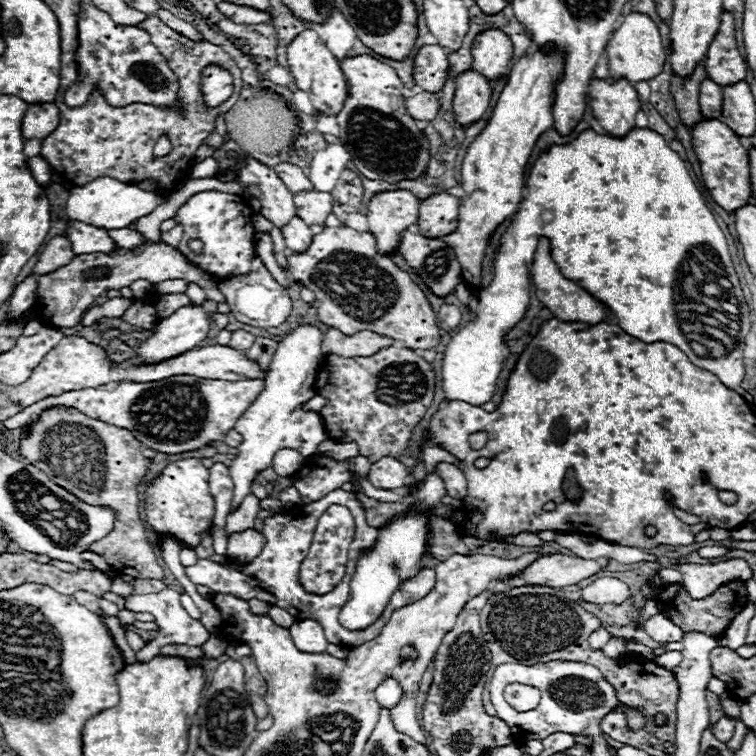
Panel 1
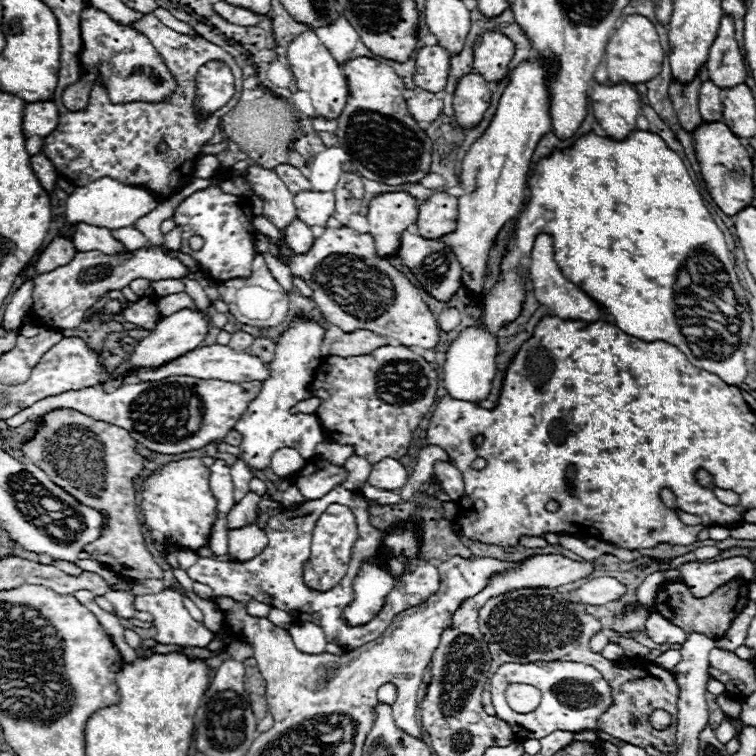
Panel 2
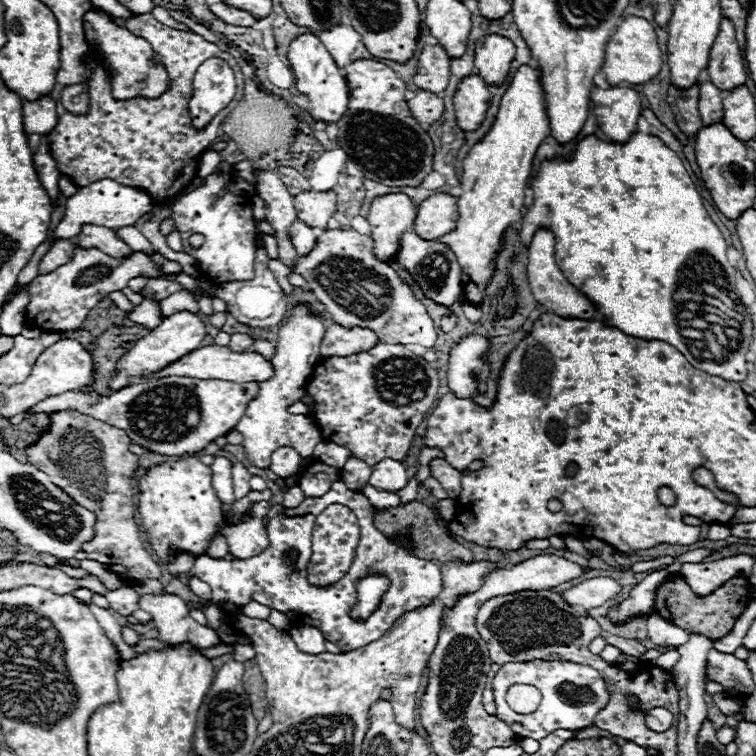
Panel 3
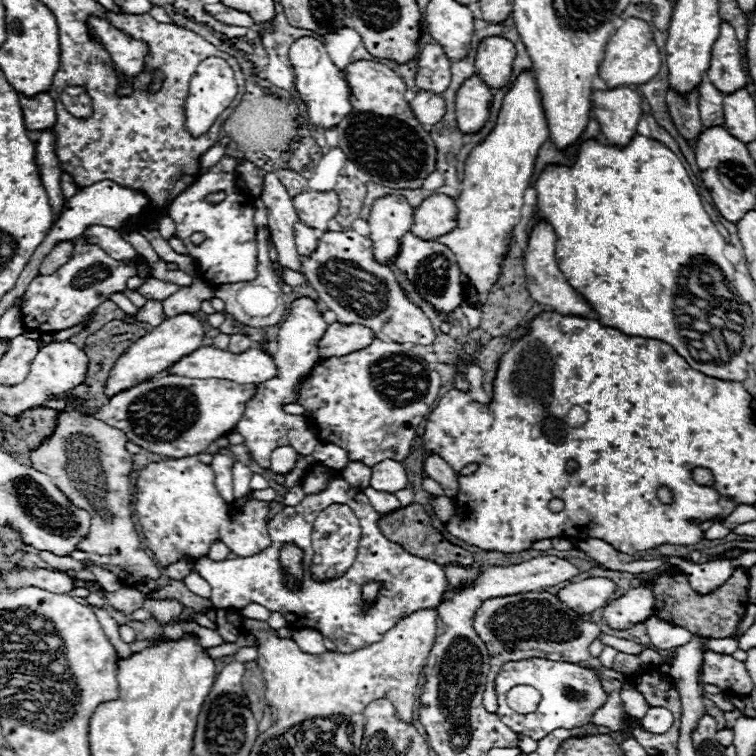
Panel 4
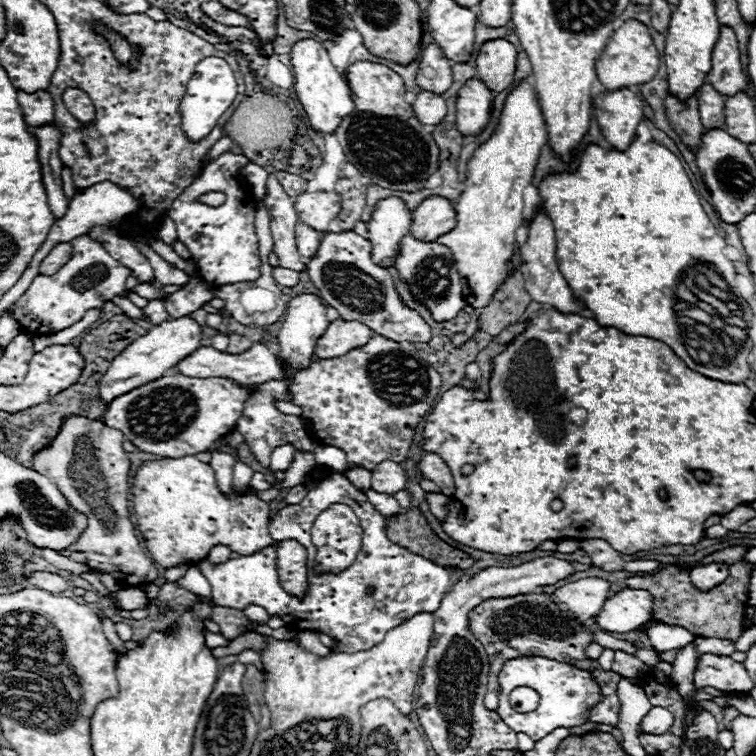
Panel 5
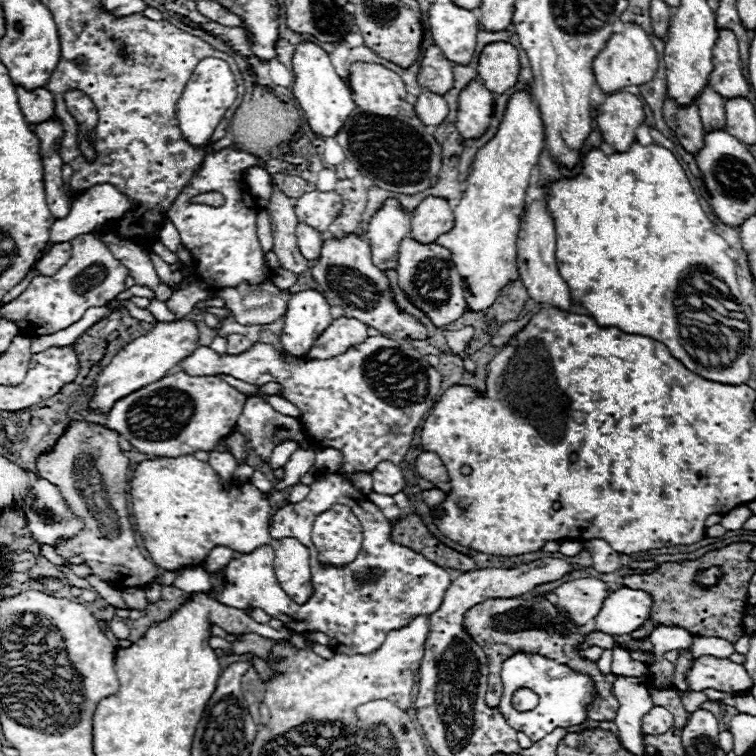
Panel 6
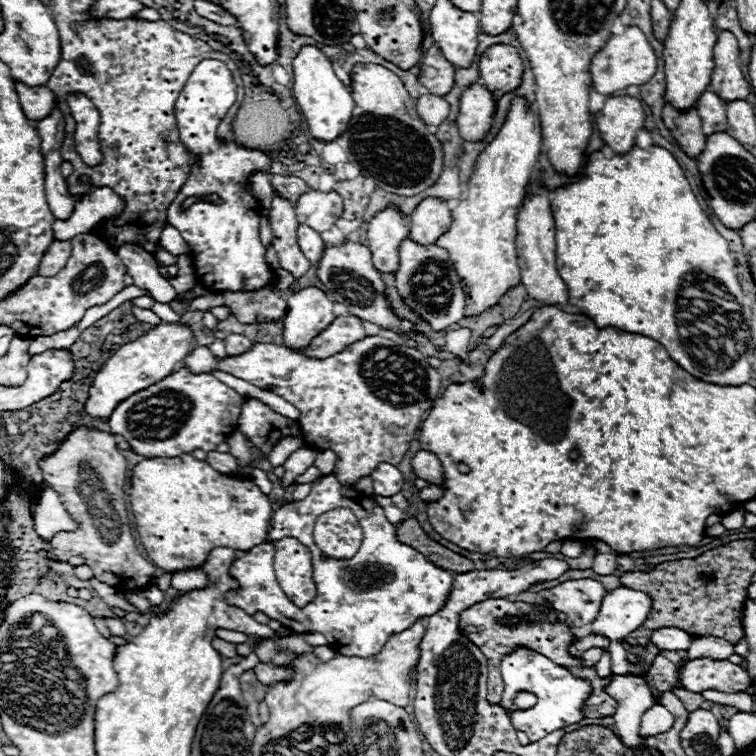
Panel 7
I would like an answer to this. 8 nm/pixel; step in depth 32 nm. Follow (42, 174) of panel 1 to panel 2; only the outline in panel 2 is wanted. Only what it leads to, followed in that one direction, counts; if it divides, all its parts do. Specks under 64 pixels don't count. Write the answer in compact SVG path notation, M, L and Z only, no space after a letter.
M40 152L40 154L30 158L30 166L34 168L34 174L38 176L38 182L42 184L42 188L46 188L50 192L56 184L56 178L58 178L58 172L56 172L54 164Z

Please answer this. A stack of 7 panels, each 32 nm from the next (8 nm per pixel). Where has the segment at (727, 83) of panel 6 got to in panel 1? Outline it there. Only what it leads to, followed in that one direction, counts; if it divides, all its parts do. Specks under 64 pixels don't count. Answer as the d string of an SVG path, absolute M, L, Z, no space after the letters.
M722 12L720 16L720 28L708 46L704 66L708 76L720 86L746 78L746 62L734 38L734 16L730 12Z

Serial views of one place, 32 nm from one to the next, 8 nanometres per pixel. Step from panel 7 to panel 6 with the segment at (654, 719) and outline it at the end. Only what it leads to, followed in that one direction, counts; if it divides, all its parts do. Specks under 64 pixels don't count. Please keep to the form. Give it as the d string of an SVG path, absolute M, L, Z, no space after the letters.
M654 706L644 718L642 718L642 732L644 734L658 734L658 732L666 732L670 730L674 724L672 714L666 708Z

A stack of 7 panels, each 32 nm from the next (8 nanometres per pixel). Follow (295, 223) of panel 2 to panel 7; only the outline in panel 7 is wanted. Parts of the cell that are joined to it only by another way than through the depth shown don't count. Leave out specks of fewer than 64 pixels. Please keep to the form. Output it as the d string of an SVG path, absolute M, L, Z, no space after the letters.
M300 224L296 230L298 236L298 246L302 248L302 254L310 260L310 262L318 262L322 258L322 250L324 250L324 240L320 238L320 232L316 232L314 228Z

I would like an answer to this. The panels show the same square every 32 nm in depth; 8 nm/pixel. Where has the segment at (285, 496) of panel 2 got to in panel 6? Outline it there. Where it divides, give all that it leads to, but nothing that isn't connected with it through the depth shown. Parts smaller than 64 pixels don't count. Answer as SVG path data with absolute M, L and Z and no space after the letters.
M301 483L297 484L296 486L293 486L287 498L287 502L297 503L302 501L308 495L309 490L310 487L308 485L304 485Z

